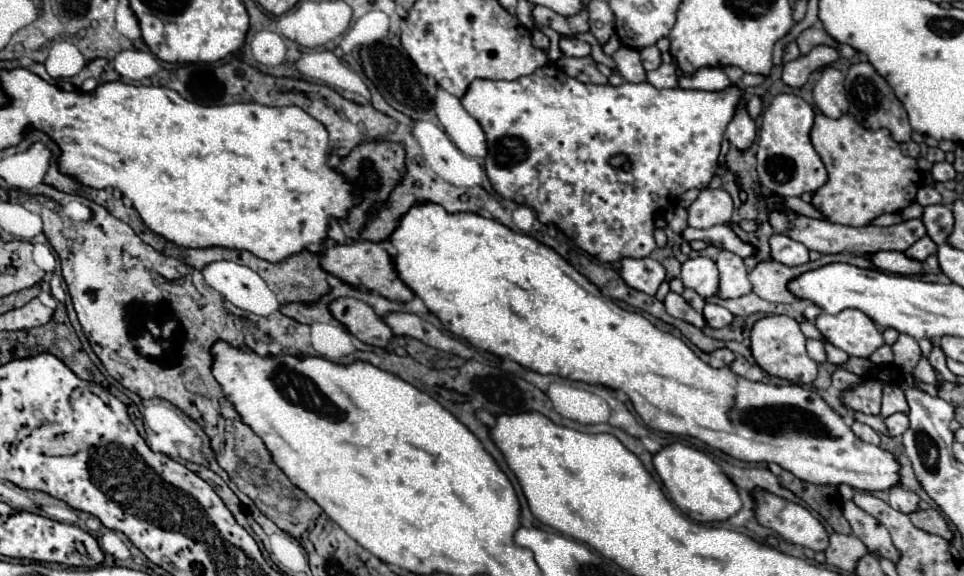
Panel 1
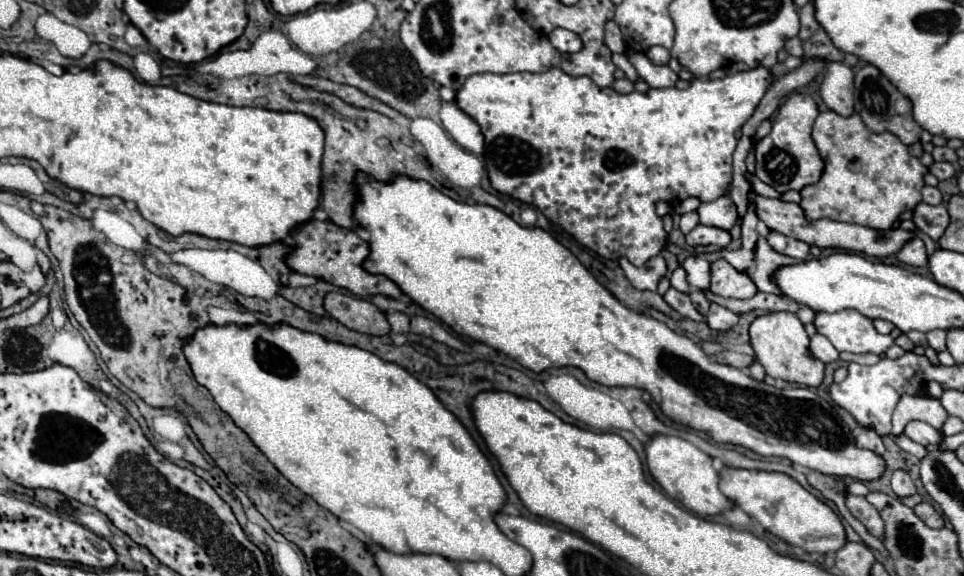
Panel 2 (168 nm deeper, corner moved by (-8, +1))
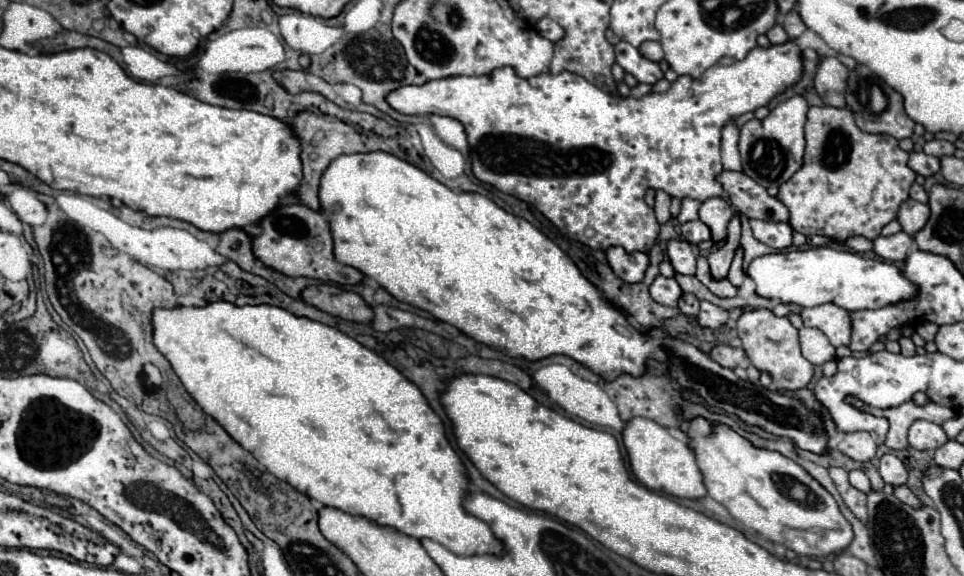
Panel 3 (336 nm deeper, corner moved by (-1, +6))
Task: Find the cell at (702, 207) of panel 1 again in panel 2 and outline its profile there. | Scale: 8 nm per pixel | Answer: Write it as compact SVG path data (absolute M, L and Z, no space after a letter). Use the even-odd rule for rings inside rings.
M720 196L714 202L700 204L698 214L700 214L700 224L716 226L716 228L722 228L722 230L730 230L738 220L736 206L730 200L730 196Z

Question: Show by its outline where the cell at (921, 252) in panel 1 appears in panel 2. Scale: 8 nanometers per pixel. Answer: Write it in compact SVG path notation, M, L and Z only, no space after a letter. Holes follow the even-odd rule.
M920 238L908 240L908 242L896 252L896 258L898 258L902 264L908 264L908 266L926 266L926 264L928 264L928 254L926 254L924 242L922 242Z

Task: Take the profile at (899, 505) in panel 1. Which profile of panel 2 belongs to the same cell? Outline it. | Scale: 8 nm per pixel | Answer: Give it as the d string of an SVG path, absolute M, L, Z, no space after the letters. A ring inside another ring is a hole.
M894 470L892 472L892 490L894 490L896 496L916 494L916 486L914 486L912 478L908 476L908 472L904 472L904 470Z

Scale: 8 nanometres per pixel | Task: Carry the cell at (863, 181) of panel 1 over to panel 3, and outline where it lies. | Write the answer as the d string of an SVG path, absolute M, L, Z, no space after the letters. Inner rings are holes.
M811 107L805 123L805 157L803 167L779 187L777 199L791 211L789 225L803 235L827 235L837 241L845 241L853 235L875 239L881 229L895 219L901 203L909 199L909 189L915 183L915 171L907 165L909 153L905 153L897 139L891 135L865 133L855 125L849 109L837 107Z

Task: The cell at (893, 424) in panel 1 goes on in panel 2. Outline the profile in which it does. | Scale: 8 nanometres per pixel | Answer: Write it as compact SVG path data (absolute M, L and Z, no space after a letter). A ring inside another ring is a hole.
M910 422L910 424L906 426L904 434L906 434L908 438L912 438L914 442L922 444L922 446L934 446L934 444L940 444L942 438L944 438L940 430L928 426L926 422Z

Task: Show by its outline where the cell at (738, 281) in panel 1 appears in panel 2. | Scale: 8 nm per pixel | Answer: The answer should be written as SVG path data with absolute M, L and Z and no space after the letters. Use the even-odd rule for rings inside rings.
M724 258L712 262L710 292L724 298L752 298L758 290L748 274L738 272Z

